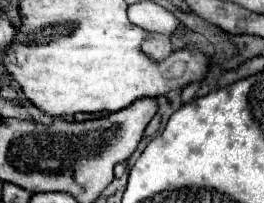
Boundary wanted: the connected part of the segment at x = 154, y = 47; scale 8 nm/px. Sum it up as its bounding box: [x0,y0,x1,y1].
[142,34,172,62]

